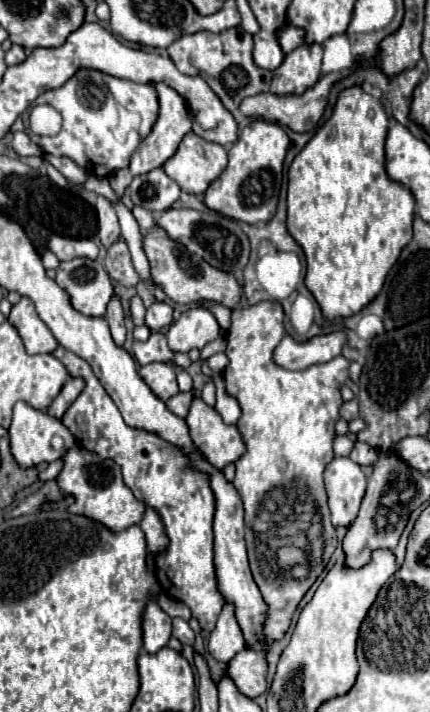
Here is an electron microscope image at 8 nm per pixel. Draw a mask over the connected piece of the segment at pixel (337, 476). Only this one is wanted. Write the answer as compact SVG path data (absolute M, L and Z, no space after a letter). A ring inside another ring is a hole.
M335 457L325 469L325 491L335 527L349 527L359 513L367 477L349 457Z

